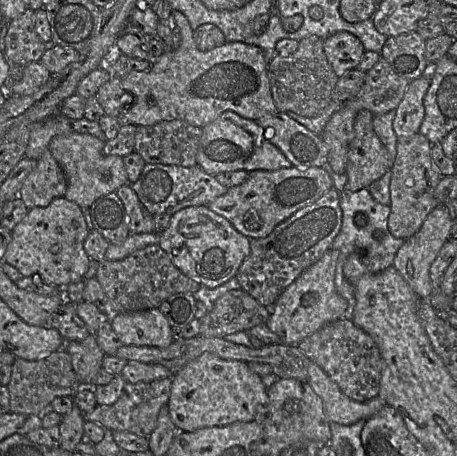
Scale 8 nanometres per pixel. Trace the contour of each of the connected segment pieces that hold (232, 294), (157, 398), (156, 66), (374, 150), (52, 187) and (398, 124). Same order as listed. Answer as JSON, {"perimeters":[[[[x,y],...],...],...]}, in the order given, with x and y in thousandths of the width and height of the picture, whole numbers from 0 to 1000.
{"perimeters":[[[[532,634],[503,636],[477,654],[460,682],[438,702],[438,732],[433,737],[488,741],[499,732],[545,726],[551,717],[582,708],[589,700],[580,671],[569,669]]],[[[376,827],[330,838],[276,838],[263,871],[252,884],[245,888],[212,888],[201,904],[184,908],[184,923],[214,928],[225,939],[245,945],[274,945],[326,961],[344,934],[350,897],[363,890],[370,879],[374,842]]],[[[379,22],[374,33],[381,61],[394,66],[396,94],[385,107],[354,116],[324,154],[289,156],[265,171],[274,197],[267,270],[317,276],[398,263],[444,281],[492,243],[510,243],[556,265],[608,246],[595,215],[586,136],[571,105],[532,92],[492,92],[442,112],[427,94],[405,33],[387,22]]],[[[790,241],[777,261],[757,344],[759,401],[751,419],[805,412],[853,371],[851,336],[816,285],[812,243]]],[[[107,325],[81,351],[77,368],[61,382],[42,417],[42,430],[61,458],[105,452],[118,436],[138,432],[147,414],[140,375],[125,357]]],[[[941,140],[930,164],[897,178],[880,221],[864,241],[860,283],[869,305],[897,300],[919,285],[930,252],[926,219],[941,189],[941,169],[932,162],[945,160],[945,147],[947,140]]]]}

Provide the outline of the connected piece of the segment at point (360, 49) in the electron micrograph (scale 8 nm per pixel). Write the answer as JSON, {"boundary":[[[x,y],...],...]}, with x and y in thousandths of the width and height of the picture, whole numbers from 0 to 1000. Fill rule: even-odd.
{"boundary":[[[757,68],[737,70],[709,86],[707,110],[740,169],[779,151],[799,114],[792,92]]]}

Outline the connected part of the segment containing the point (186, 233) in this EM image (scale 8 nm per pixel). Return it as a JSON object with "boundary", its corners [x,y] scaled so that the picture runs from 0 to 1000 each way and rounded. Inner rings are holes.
{"boundary":[[[453,450],[407,454],[374,471],[368,498],[350,513],[346,537],[400,601],[455,632],[473,632],[514,607],[525,581],[547,557],[547,522],[519,507],[495,478],[466,465]]]}

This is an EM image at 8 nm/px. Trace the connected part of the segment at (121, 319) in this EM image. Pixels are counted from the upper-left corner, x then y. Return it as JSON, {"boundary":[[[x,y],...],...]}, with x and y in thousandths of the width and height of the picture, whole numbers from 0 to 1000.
{"boundary":[[[346,675],[258,686],[239,706],[271,759],[363,763],[381,748],[376,719]]]}

